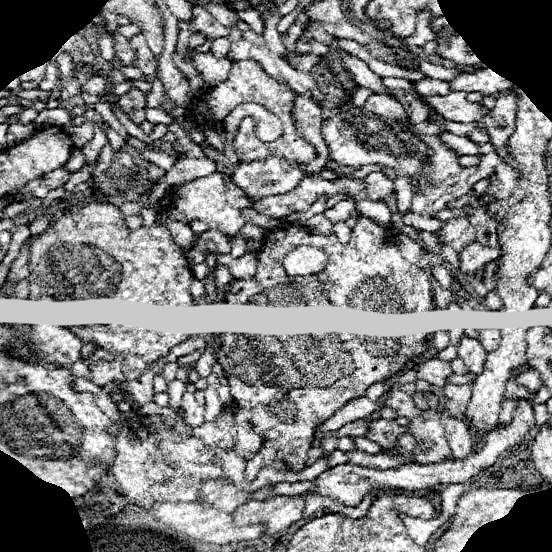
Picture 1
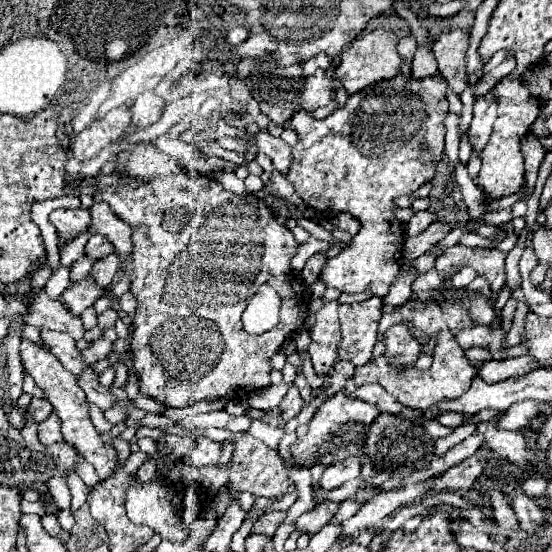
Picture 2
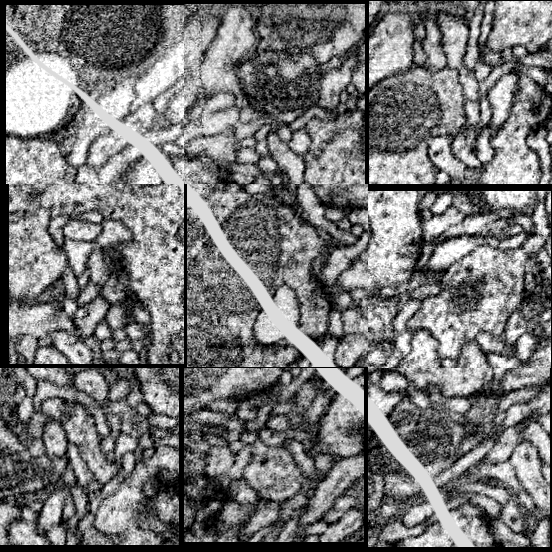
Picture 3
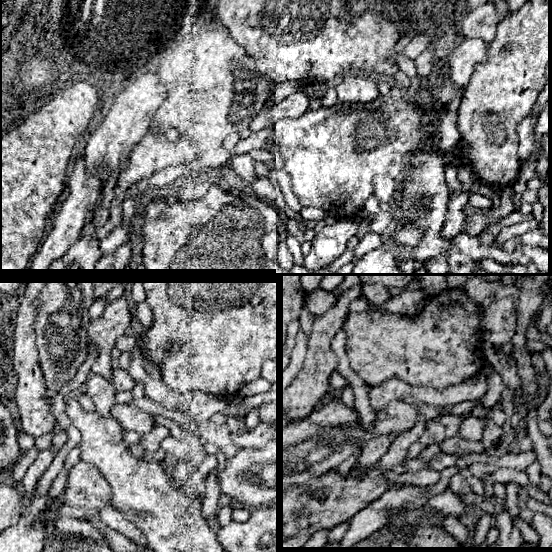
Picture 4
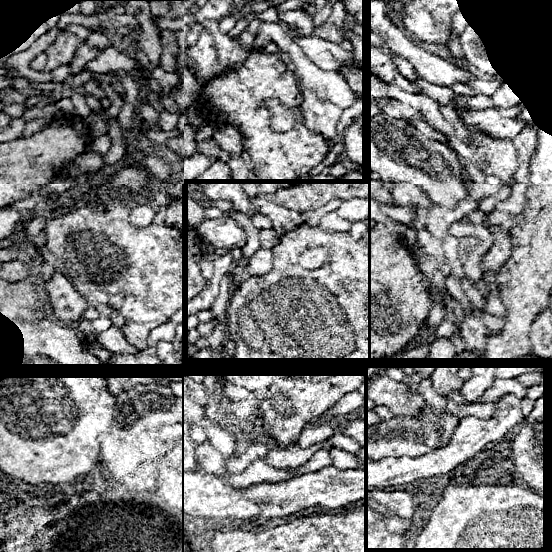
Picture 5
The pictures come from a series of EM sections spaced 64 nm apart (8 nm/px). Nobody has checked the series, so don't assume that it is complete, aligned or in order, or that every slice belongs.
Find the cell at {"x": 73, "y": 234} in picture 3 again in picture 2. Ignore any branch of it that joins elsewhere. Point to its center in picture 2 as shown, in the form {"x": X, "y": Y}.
{"x": 70, "y": 223}

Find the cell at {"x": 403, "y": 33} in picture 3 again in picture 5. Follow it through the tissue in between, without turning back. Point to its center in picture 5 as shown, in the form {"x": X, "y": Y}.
{"x": 70, "y": 305}

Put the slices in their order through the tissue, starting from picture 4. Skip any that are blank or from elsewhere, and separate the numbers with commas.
4, 5, 1, 2, 3

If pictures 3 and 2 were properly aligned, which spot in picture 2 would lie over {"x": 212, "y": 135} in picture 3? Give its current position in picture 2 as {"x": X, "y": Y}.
{"x": 202, "y": 126}

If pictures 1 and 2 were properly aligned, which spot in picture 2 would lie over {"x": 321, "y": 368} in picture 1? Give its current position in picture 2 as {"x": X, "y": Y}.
{"x": 186, "y": 275}

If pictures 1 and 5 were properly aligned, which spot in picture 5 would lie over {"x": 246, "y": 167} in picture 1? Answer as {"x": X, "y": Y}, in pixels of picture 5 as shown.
{"x": 256, "y": 161}

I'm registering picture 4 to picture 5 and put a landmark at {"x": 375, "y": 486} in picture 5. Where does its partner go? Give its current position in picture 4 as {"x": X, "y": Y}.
{"x": 38, "y": 250}

